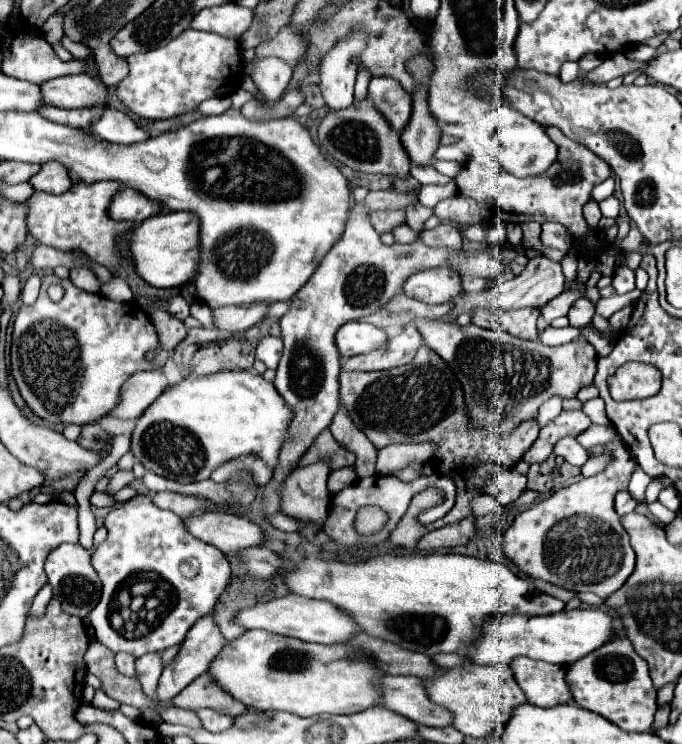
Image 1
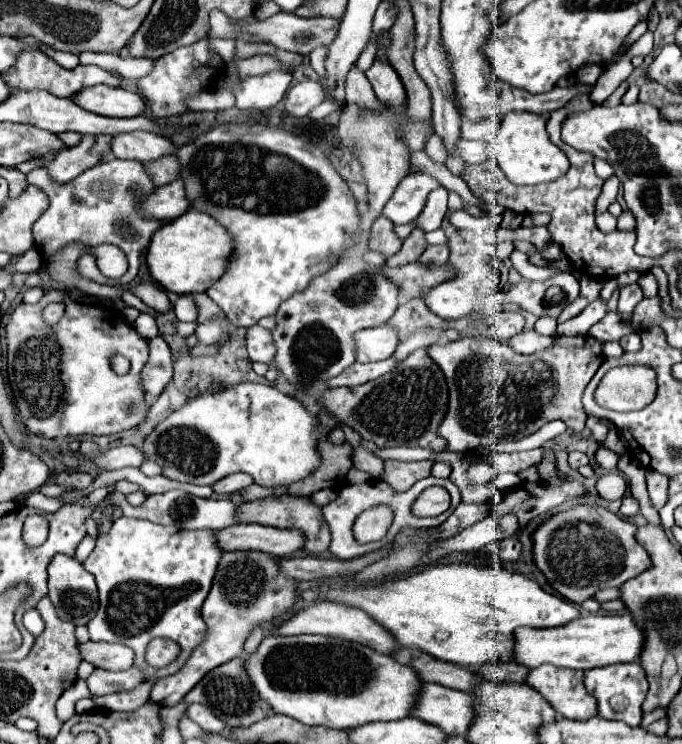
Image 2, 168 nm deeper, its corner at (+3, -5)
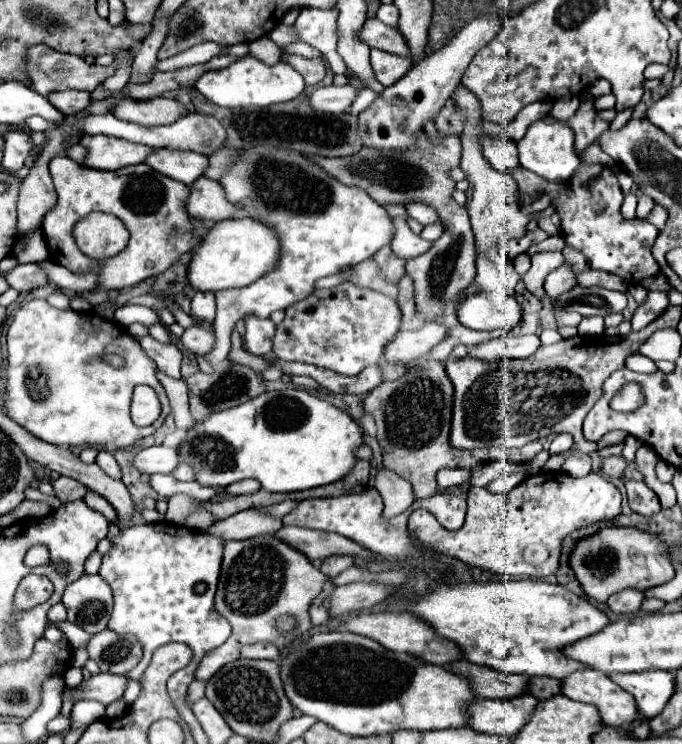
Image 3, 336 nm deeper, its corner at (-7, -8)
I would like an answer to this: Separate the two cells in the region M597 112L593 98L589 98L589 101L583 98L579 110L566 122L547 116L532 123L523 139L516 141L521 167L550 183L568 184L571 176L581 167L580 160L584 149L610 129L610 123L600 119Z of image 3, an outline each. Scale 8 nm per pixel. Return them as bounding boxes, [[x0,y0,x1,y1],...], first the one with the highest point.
[[566,98,610,155],[516,116,581,184]]

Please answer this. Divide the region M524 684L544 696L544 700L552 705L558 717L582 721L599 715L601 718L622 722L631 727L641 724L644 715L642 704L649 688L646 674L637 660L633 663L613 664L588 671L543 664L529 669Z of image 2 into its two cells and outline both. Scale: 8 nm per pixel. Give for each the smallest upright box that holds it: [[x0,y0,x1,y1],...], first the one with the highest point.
[[584,660,649,727],[524,664,598,721]]

